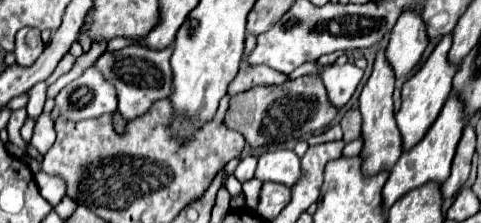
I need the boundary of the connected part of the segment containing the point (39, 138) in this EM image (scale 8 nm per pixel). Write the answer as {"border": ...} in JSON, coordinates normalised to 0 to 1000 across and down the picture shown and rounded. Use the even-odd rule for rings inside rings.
{"border":[[[87,507],[87,520],[75,538],[71,565],[71,610],[62,628],[62,646],[83,682],[96,691],[104,673],[104,655],[116,628],[116,592],[112,592],[112,538],[108,538],[104,507]]]}

